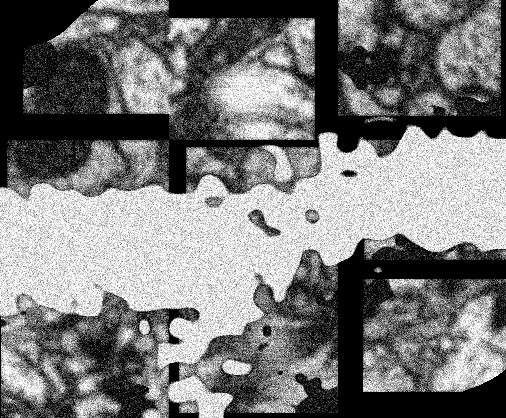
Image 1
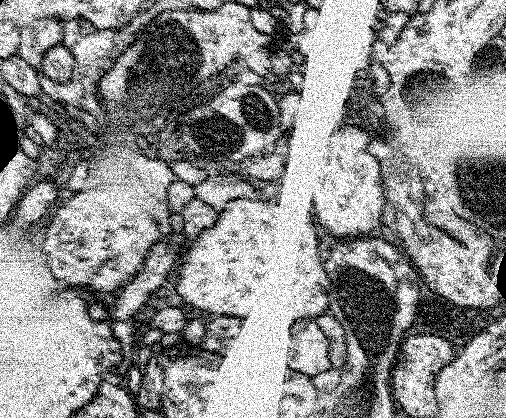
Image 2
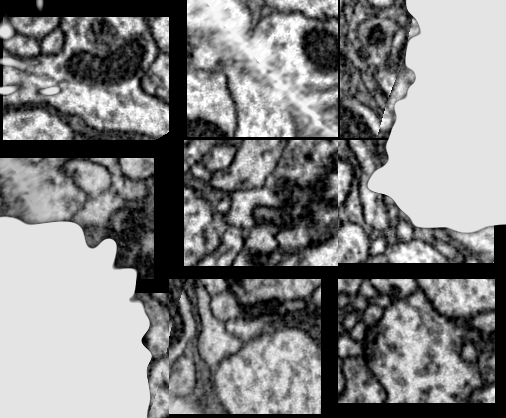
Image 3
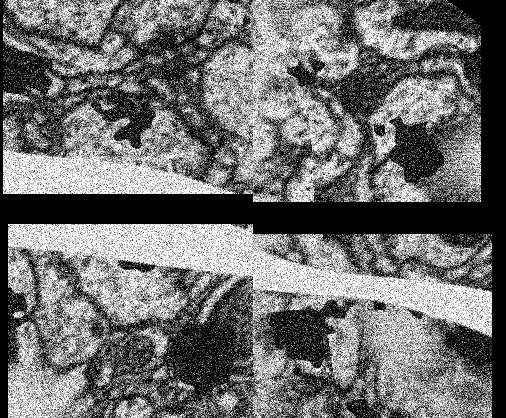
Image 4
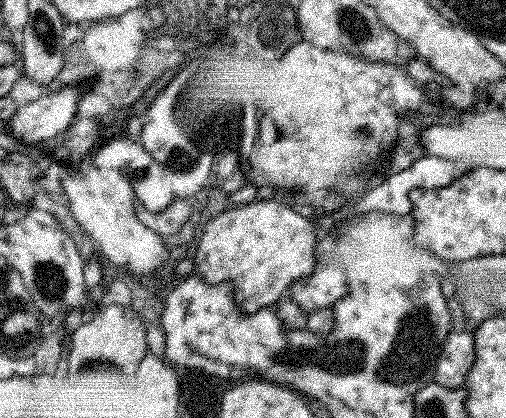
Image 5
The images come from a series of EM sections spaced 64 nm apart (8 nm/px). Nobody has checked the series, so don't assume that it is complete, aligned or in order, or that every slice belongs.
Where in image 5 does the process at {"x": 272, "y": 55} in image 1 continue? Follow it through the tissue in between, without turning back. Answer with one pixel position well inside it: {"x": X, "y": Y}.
{"x": 321, "y": 322}

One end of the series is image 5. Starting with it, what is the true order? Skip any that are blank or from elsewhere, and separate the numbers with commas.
5, 4, 3, 2, 1

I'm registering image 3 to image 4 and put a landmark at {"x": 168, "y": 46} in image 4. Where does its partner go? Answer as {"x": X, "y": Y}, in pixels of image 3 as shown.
{"x": 364, "y": 324}

